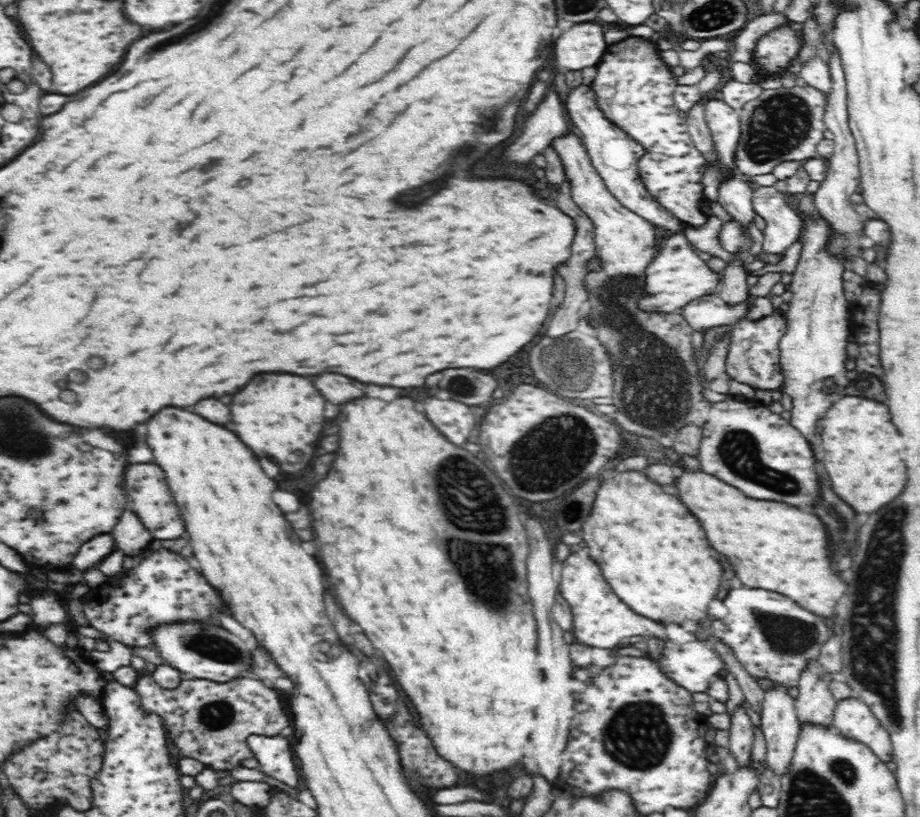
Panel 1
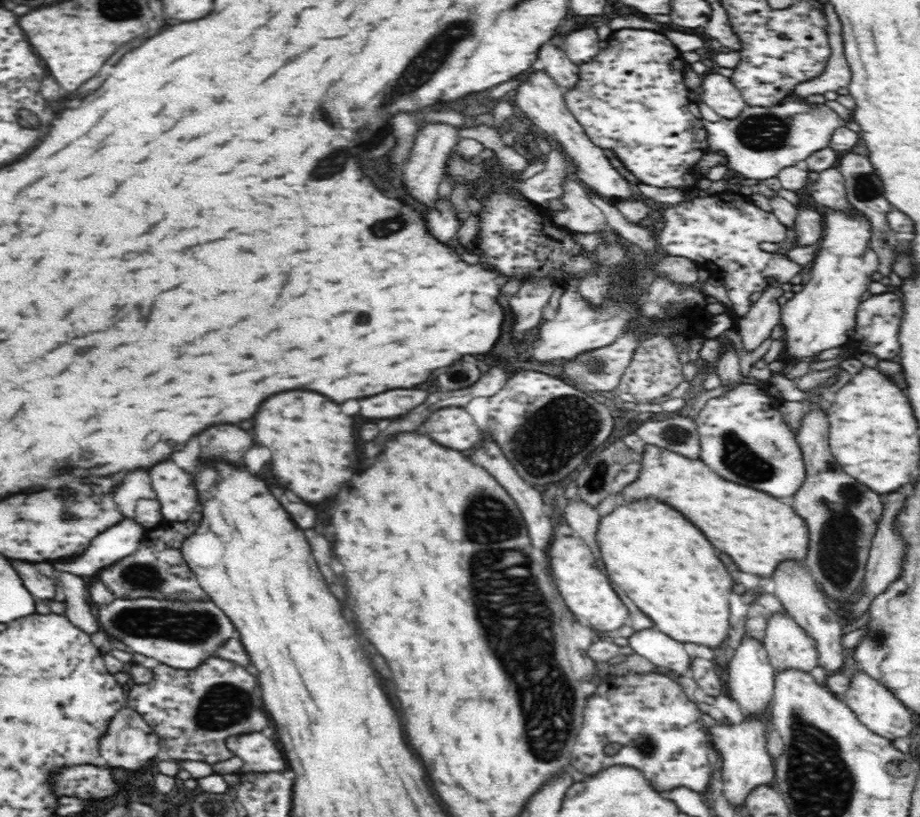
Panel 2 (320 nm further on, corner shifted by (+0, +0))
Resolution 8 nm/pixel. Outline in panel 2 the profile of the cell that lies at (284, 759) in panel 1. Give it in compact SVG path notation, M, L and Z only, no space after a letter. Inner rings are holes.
M244 734L232 738L232 752L244 760L244 770L280 772L286 770L286 760L278 746L264 734Z

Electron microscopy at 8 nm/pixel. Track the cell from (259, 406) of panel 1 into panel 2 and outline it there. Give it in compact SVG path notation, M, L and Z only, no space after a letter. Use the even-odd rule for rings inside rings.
M290 390L268 398L254 418L254 434L258 444L272 450L270 464L276 480L306 502L332 498L348 478L358 474L354 468L360 458L354 418L346 416L338 404L322 394Z

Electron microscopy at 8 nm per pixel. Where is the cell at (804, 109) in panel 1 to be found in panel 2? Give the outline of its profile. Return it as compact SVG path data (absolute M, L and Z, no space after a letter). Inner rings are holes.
M794 91L779 105L747 106L738 118L723 118L717 122L704 119L711 150L720 151L729 160L728 170L740 178L766 180L776 177L783 168L796 166L817 150L830 146L832 134L846 122L827 105L808 105Z

